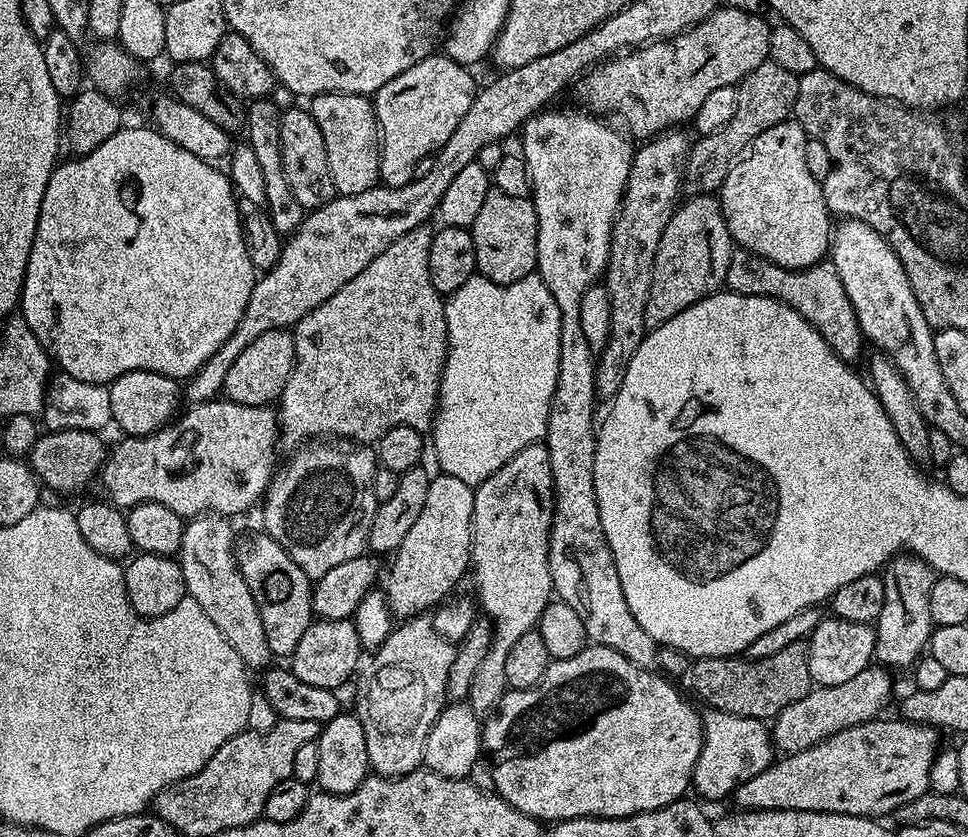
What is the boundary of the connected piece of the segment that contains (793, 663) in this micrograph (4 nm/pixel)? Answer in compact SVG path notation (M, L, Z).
M790 642L790 646L785 646L779 654L770 654L770 658L757 660L734 656L701 656L689 663L686 683L689 688L687 691L701 705L704 703L708 708L717 708L726 714L738 714L742 718L771 721L779 712L786 710L790 702L806 698L806 694L814 687L808 661L808 642Z

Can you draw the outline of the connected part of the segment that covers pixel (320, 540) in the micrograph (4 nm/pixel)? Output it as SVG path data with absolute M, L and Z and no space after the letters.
M324 438L319 442L308 442L295 453L289 468L281 467L273 475L268 490L262 497L264 508L263 531L294 558L294 562L309 578L318 578L341 562L365 555L368 548L370 526L374 522L378 502L374 498L374 474L378 467L378 456L367 443L343 438Z

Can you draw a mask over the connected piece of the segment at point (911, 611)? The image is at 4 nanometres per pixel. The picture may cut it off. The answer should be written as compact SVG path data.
M901 554L888 561L882 575L886 586L886 599L882 606L882 614L878 614L874 625L874 660L877 665L889 670L904 667L907 669L920 659L932 638L934 625L930 618L930 590L934 590L937 573L919 556Z

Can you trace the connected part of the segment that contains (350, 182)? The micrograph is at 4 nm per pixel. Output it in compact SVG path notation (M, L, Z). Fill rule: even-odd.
M323 92L311 97L310 111L314 122L318 122L318 130L322 130L322 142L326 142L326 162L330 166L330 178L334 178L334 186L341 196L362 194L362 190L370 190L380 184L380 126L376 123L376 105L368 96L359 96L353 92Z

